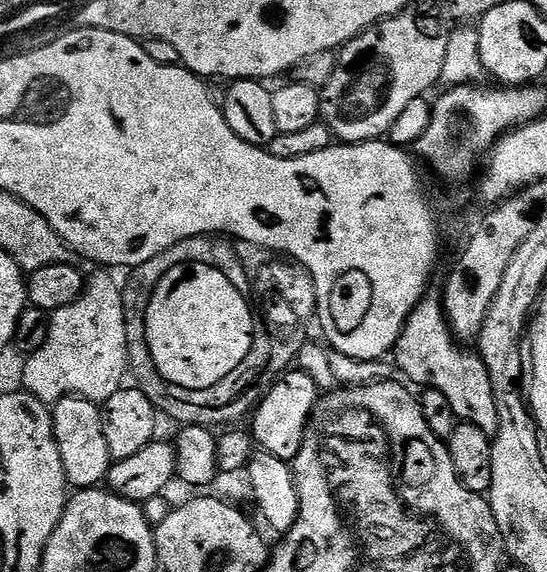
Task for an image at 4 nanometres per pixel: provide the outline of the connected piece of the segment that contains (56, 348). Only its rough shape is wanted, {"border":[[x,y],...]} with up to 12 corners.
{"border":[[96,270],[50,314],[22,388],[103,405],[131,343],[121,287]]}

